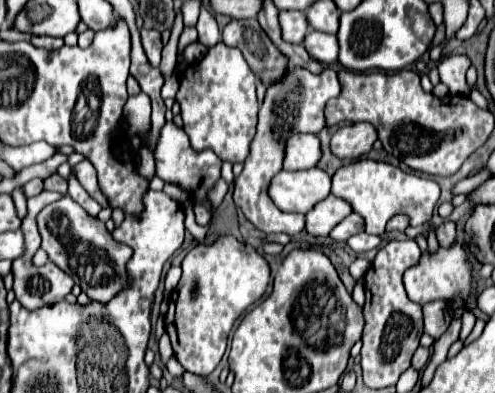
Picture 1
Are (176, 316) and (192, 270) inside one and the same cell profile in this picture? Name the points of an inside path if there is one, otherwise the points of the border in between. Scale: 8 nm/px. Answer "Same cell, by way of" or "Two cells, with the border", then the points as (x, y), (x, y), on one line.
Same cell, by way of (185, 295)

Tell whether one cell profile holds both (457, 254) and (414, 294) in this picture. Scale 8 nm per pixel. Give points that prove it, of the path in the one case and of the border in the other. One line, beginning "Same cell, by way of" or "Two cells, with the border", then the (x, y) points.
Same cell, by way of (433, 273)

